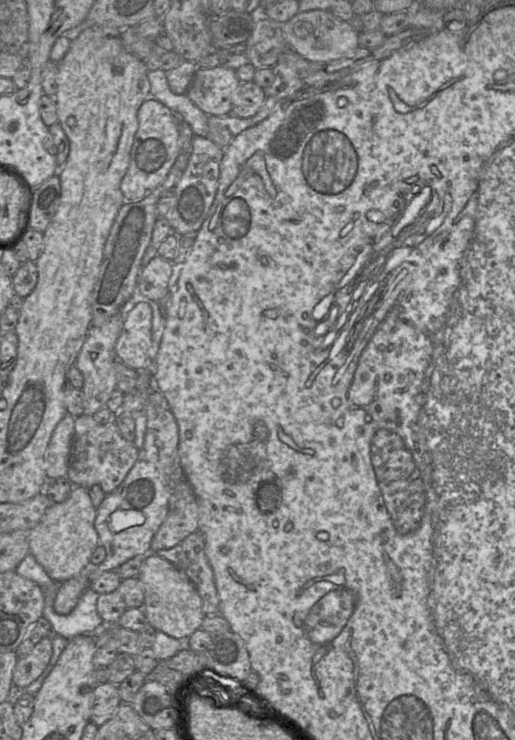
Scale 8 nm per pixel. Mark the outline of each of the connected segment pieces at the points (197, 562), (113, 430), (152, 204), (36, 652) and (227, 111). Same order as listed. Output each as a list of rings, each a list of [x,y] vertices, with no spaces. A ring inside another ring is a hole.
[[[197,530],[170,549],[153,552],[183,571],[195,585],[201,599],[204,615],[219,613],[219,597],[213,569],[206,555],[204,534]]]
[[[82,414],[75,417],[74,438],[66,477],[73,486],[90,489],[93,485],[99,485],[105,494],[109,494],[122,483],[142,457],[141,450],[121,435],[114,420],[99,424],[92,415]]]
[[[181,151],[168,176],[149,195],[138,202],[125,202],[115,218],[107,238],[98,280],[93,291],[91,325],[101,326],[117,313],[125,313],[128,303],[138,293],[138,278],[142,260],[151,244],[152,232],[158,219],[157,203],[164,193],[173,192],[182,177],[191,153]]]
[[[52,638],[41,639],[24,657],[19,657],[12,674],[12,683],[22,688],[36,680],[47,667],[52,655]]]
[[[198,68],[186,95],[207,116],[233,115],[233,97],[240,84],[231,68]]]

